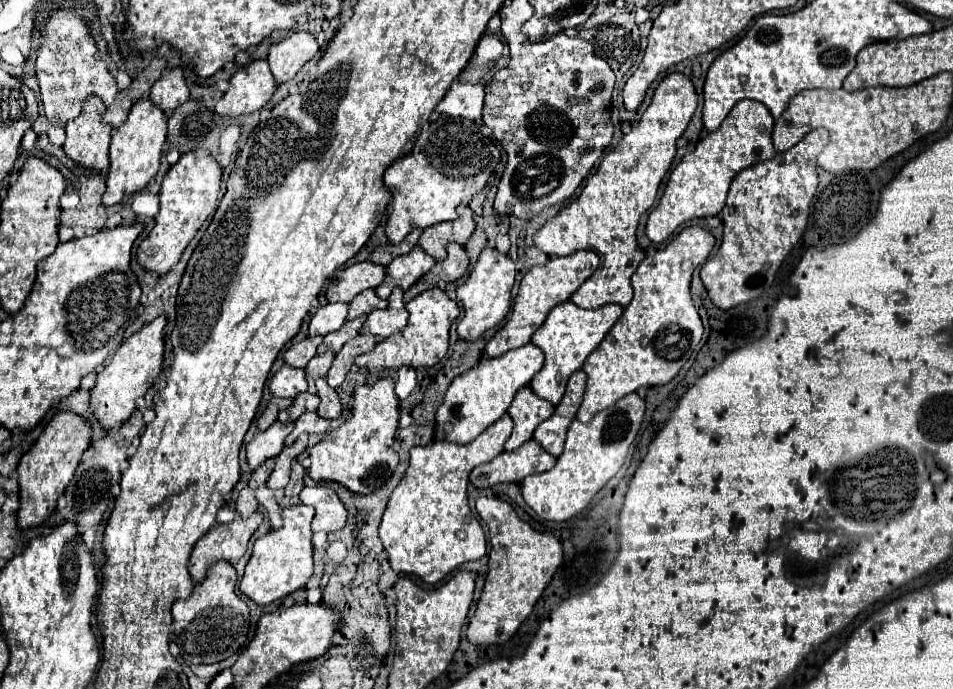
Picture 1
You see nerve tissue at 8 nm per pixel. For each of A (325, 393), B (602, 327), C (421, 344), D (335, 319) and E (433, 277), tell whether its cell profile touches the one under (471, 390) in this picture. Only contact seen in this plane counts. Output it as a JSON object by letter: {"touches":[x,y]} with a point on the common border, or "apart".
{"A":"apart","B":{"touches":[543,360]},"C":"apart","D":"apart","E":"apart"}

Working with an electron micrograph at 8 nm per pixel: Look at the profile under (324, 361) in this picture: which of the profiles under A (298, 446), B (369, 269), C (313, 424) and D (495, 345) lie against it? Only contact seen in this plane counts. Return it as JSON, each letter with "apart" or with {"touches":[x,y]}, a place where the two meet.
{"A":"apart","B":"apart","C":"apart","D":"apart"}

